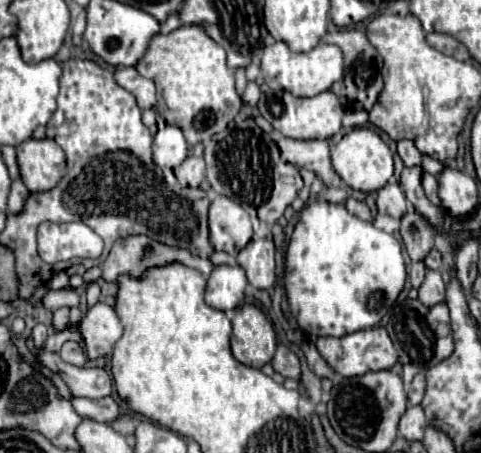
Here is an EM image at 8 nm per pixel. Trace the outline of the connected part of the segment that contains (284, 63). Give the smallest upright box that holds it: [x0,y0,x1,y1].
[261,41,343,97]

